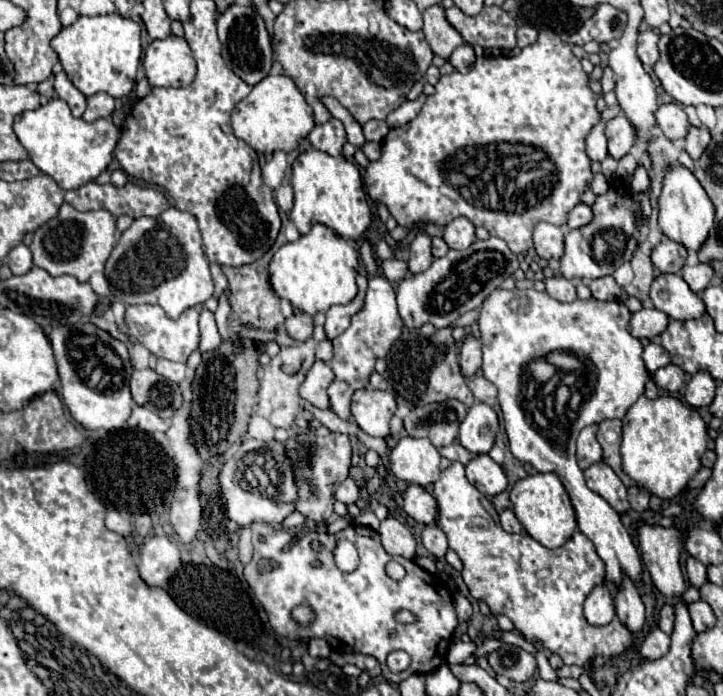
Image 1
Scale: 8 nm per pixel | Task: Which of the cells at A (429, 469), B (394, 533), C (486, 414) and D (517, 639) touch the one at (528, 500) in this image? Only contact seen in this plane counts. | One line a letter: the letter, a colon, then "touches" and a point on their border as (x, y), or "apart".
A: apart
B: apart
C: apart
D: apart

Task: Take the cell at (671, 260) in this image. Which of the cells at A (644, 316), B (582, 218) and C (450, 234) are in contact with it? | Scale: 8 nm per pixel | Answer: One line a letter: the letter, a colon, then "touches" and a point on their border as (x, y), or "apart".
A: apart
B: apart
C: apart

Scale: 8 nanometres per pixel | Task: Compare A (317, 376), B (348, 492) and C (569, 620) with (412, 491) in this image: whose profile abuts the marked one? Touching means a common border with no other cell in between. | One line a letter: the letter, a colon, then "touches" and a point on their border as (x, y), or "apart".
A: apart
B: apart
C: touches (436, 504)

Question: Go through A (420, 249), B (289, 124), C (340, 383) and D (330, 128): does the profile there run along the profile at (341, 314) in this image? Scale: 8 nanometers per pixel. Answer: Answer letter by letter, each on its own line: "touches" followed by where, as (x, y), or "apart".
A: apart
B: apart
C: touches (355, 312)
D: apart

